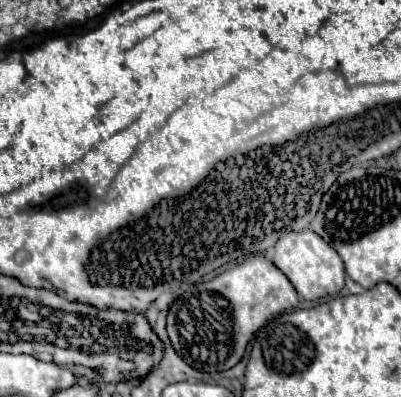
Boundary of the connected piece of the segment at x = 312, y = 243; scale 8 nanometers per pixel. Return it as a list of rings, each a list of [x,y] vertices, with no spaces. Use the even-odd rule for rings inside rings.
[[[312,230],[288,232],[286,236],[282,236],[274,246],[272,262],[292,282],[292,286],[304,300],[320,300],[324,296],[334,296],[344,288],[342,258]]]

